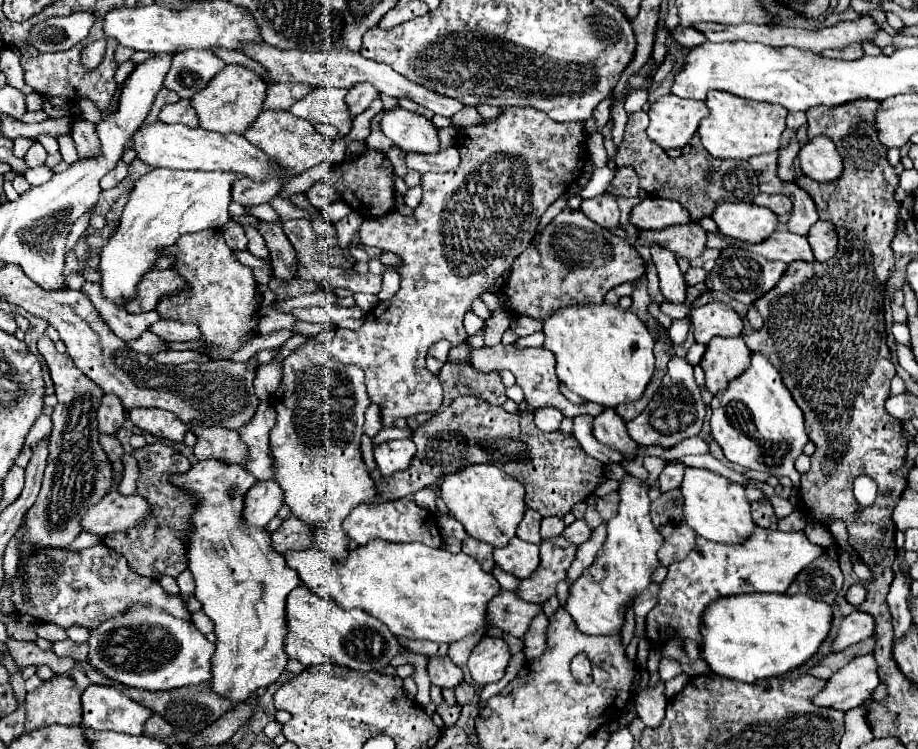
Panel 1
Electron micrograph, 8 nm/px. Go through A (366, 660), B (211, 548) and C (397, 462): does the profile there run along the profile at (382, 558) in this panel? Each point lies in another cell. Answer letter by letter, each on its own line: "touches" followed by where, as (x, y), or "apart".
A: touches (351, 608)
B: touches (293, 569)
C: apart

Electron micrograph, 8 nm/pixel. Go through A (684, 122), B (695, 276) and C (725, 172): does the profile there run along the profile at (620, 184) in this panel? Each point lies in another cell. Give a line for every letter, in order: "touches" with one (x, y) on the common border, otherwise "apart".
A: apart
B: apart
C: touches (635, 171)

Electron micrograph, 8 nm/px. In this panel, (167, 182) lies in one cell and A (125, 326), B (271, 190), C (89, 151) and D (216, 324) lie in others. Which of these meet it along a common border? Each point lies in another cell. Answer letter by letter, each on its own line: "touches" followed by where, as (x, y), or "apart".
A: touches (108, 299)
B: touches (231, 186)
C: apart
D: touches (188, 233)

